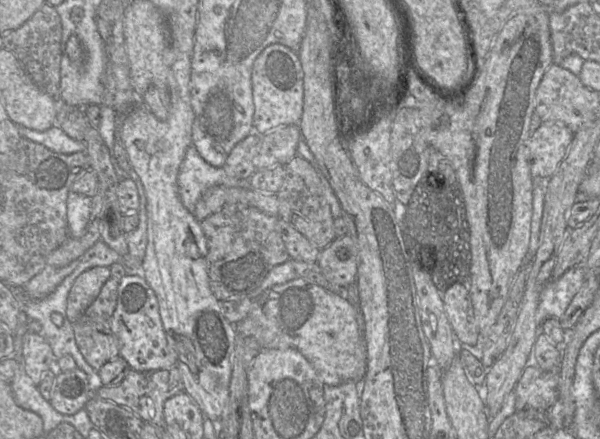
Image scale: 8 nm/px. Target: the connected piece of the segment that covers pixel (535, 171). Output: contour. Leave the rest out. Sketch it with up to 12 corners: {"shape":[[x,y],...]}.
{"shape":[[543,122],[527,141],[533,177],[550,178],[574,132]]}

